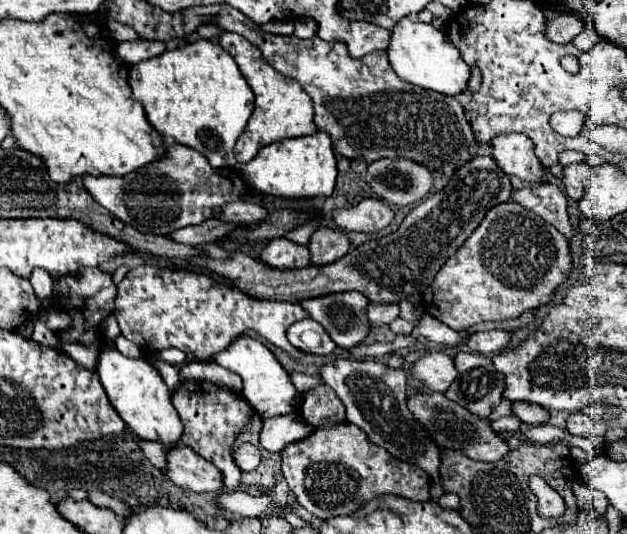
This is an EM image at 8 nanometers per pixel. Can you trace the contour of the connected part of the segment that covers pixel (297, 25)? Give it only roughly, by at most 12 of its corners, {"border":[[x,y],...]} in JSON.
{"border":[[296,19],[294,35],[310,39],[316,35],[312,19]]}

